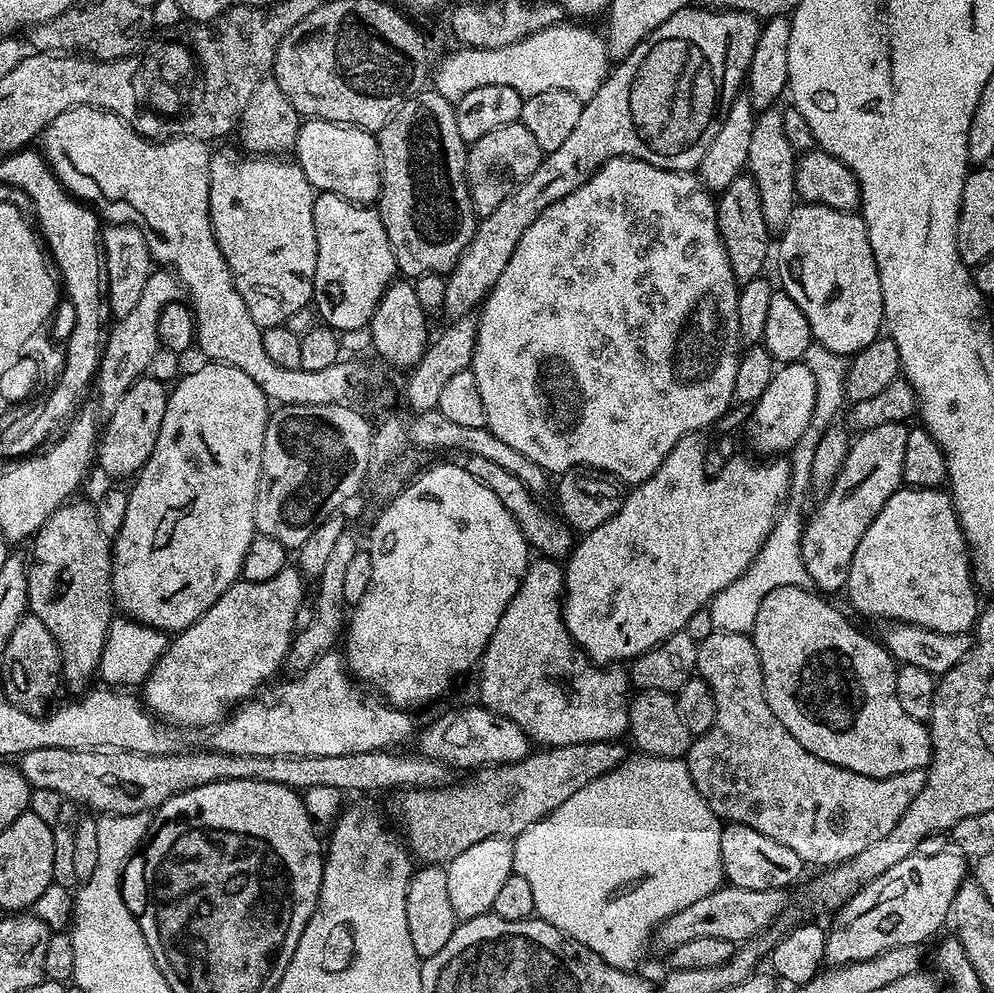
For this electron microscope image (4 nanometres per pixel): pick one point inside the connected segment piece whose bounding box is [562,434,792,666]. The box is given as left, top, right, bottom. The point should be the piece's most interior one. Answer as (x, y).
(680, 537)

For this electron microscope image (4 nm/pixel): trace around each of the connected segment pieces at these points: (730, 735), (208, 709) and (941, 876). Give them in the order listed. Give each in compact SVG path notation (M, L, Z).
M713 630L704 640L699 641L696 649L696 671L718 693L718 703L714 726L709 732L703 732L693 739L692 745L688 748L686 763L690 770L690 778L694 782L698 794L702 794L702 798L708 803L710 810L714 810L714 814L719 816L721 821L745 824L754 830L758 830L758 834L766 834L766 838L774 838L774 842L782 842L782 846L790 846L790 850L794 850L794 854L798 858L802 858L805 865L831 866L854 858L854 854L866 850L866 846L878 842L878 838L886 838L886 834L890 834L890 830L894 830L898 818L902 818L902 814L906 814L906 806L910 806L910 802L914 802L914 798L922 790L922 786L928 777L927 771L923 768L906 770L879 780L862 774L854 774L850 769L844 769L842 766L831 765L830 762L823 761L822 758L816 758L809 750L804 749L798 741L787 733L786 727L778 722L778 718L771 713L770 706L767 705L766 694L763 690L760 656L756 652L756 646L752 642L751 635L742 632L717 632Z
M296 566L282 569L266 582L241 578L231 584L202 618L171 637L167 650L142 685L144 707L180 730L208 730L229 719L233 709L247 701L261 687L259 684L285 663L296 632L298 606L306 600L304 584L305 577Z
M949 850L933 856L915 855L902 858L898 866L886 870L882 878L874 878L872 884L864 887L863 892L854 894L835 913L836 921L826 932L824 941L824 959L829 965L843 966L854 962L866 962L886 950L894 950L898 946L923 945L923 940L928 940L943 924L950 920L954 894L958 894L958 886L966 878L964 872L965 857L955 850Z

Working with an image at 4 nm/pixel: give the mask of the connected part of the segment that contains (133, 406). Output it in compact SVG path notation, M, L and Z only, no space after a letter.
M144 374L123 394L114 410L107 413L108 425L105 428L103 425L99 433L94 455L106 475L132 478L148 461L154 450L154 442L158 442L158 430L162 430L162 418L166 418L168 393L169 389L164 382Z

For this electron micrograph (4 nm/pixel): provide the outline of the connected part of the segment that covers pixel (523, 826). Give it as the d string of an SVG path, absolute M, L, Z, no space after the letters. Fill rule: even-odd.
M604 740L536 750L513 764L497 764L473 771L469 775L472 777L461 784L448 782L435 788L401 791L396 812L404 827L406 847L425 865L446 866L458 858L462 850L470 850L474 842L482 842L491 836L515 838L562 806L570 794L618 767L626 758L622 745L615 740Z

